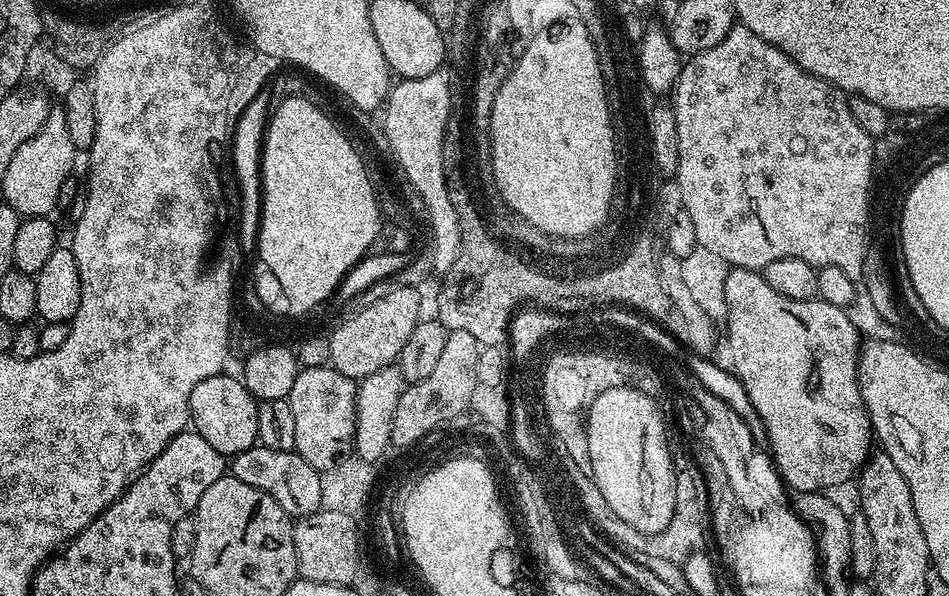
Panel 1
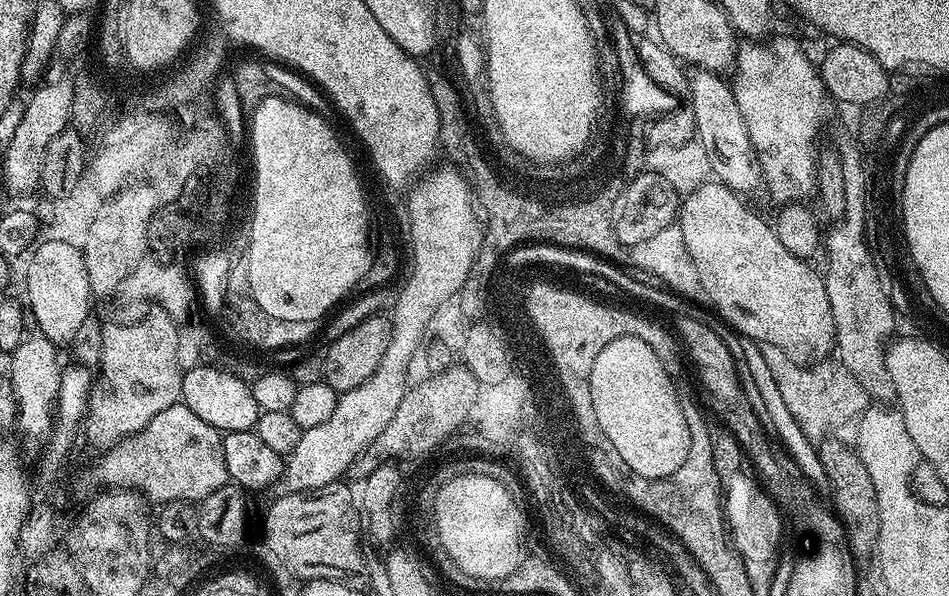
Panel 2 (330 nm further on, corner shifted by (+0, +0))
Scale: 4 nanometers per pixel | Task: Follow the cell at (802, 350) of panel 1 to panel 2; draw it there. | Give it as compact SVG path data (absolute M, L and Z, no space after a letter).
M707 182L686 198L685 206L678 215L678 227L690 258L694 258L698 278L702 278L707 303L712 303L717 309L712 308L724 323L731 325L741 337L765 345L773 344L797 365L811 366L827 361L836 346L836 327L834 314L830 310L830 298L826 298L823 275L819 271L816 273L809 261L794 258L794 254L790 254L790 250L778 242L775 227L769 221L767 224L758 213L751 212L740 200L743 199L725 184Z

